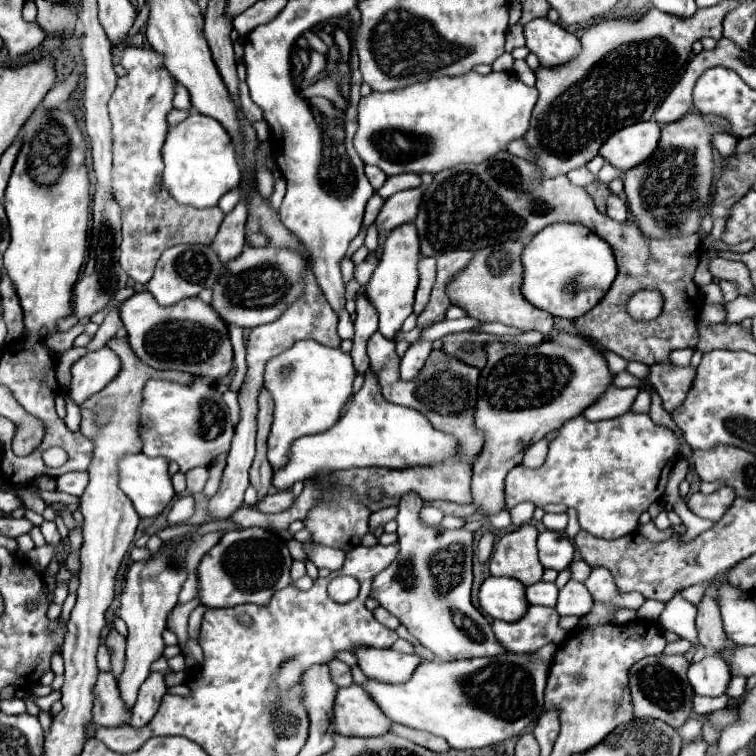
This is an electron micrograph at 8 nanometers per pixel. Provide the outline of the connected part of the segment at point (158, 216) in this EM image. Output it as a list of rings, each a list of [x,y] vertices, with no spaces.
[[[123,48],[121,66],[125,70],[117,80],[117,88],[109,100],[109,116],[113,122],[113,190],[121,208],[123,242],[119,266],[135,282],[147,284],[159,256],[175,244],[211,244],[225,214],[215,208],[179,206],[171,200],[163,184],[161,148],[167,138],[167,114],[173,110],[175,78],[163,68],[163,56],[153,48]]]

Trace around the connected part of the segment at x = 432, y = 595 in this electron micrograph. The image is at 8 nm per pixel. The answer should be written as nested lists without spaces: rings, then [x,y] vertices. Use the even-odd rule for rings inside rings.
[[[409,492],[399,502],[397,510],[397,536],[399,536],[399,556],[395,562],[383,570],[373,580],[371,596],[381,602],[399,622],[425,646],[429,648],[439,660],[461,660],[461,658],[475,658],[475,656],[497,656],[505,650],[499,646],[497,638],[491,632],[489,620],[473,606],[471,602],[471,586],[473,586],[473,572],[471,572],[471,558],[473,558],[473,532],[459,528],[459,530],[437,530],[421,524],[419,508],[423,508],[423,500]]]

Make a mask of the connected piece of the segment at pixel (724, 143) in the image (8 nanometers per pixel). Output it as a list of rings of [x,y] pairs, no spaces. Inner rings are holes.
[[[717,134],[717,136],[713,138],[713,146],[715,146],[715,148],[719,150],[719,154],[725,156],[725,158],[733,156],[735,144],[737,144],[737,140],[735,140],[733,136],[729,136],[729,134]]]

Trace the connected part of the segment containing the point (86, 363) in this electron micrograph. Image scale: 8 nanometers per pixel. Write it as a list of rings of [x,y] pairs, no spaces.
[[[101,348],[95,352],[83,354],[71,366],[71,384],[69,384],[69,398],[81,406],[87,398],[103,390],[111,378],[117,376],[121,364],[111,348]]]

